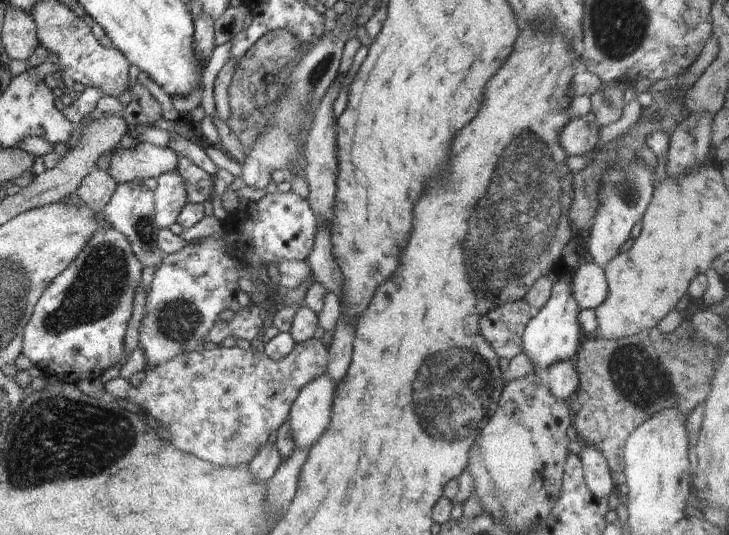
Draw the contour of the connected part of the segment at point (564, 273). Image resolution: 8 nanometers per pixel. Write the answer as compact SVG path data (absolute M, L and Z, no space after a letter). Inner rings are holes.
M566 267L561 269L554 276L554 283L548 302L537 311L536 316L528 322L524 334L522 334L522 352L528 356L528 360L534 362L536 371L546 370L546 368L576 357L579 344L585 335L578 322L578 304L574 300L573 279Z

